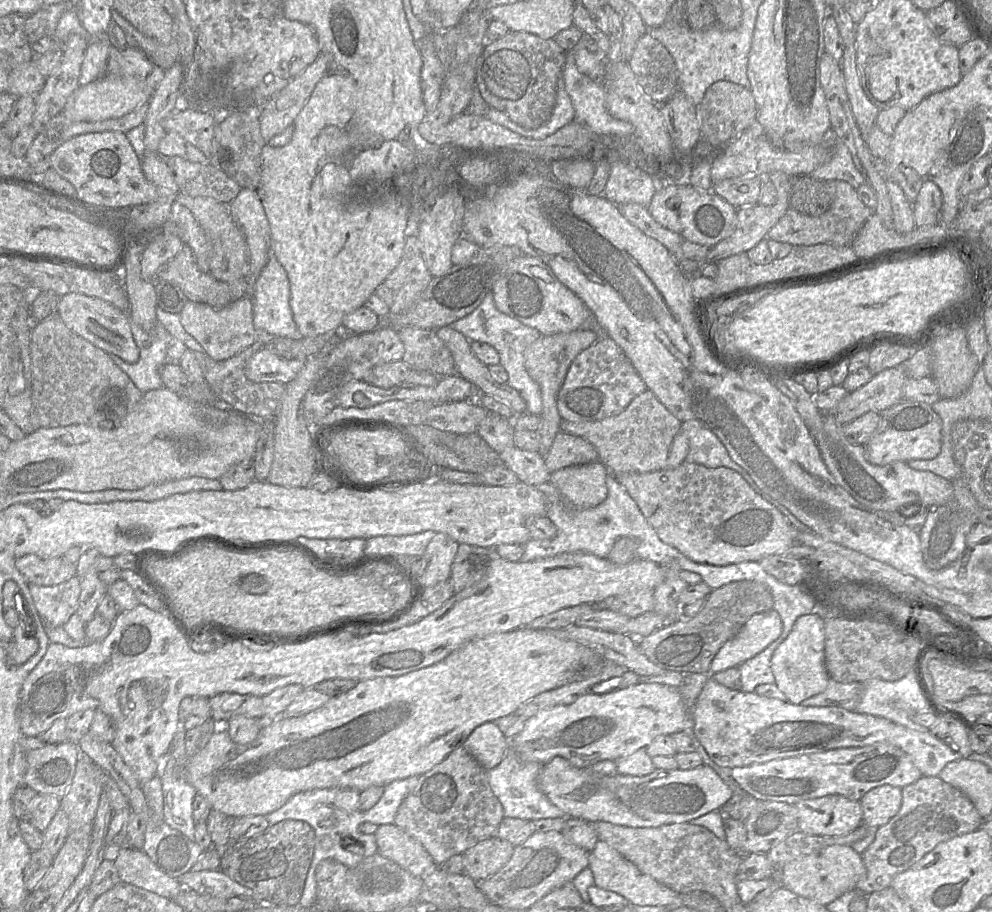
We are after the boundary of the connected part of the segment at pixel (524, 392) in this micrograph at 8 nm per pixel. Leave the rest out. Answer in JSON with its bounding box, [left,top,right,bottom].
[450,293,543,415]

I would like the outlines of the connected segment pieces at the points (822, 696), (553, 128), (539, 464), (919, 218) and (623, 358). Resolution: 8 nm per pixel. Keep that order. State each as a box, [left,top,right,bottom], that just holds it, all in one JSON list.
[[800,677,862,711],[527,79,575,140],[500,446,549,486],[914,180,942,226],[557,335,647,421]]

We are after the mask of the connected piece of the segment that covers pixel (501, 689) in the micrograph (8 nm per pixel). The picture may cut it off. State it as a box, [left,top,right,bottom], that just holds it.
[182,626,593,818]

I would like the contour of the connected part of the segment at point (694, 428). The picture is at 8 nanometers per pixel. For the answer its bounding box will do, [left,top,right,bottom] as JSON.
[681,420,773,502]

